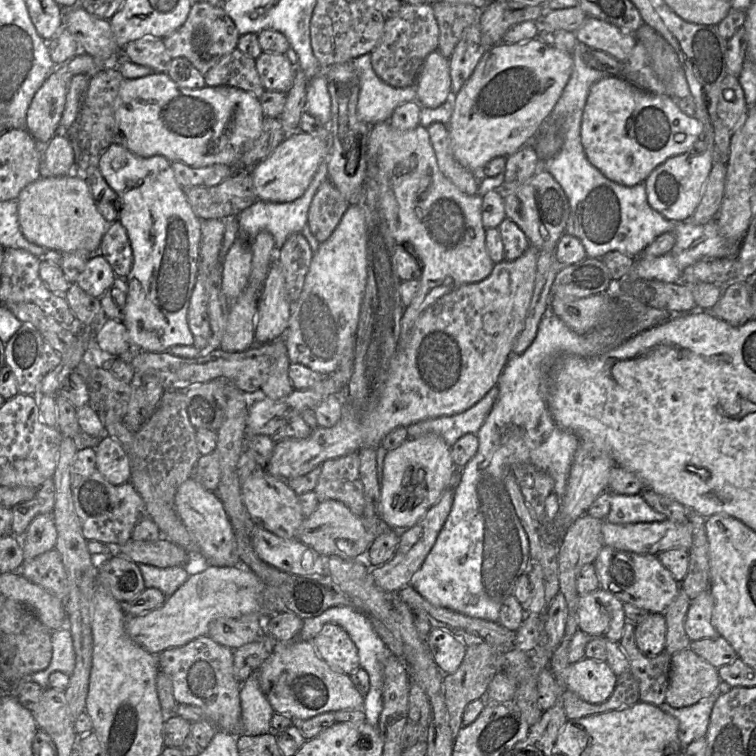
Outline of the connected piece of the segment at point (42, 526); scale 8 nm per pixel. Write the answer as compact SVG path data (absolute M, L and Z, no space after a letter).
M53 512L37 515L21 538L25 562L55 548L57 531Z

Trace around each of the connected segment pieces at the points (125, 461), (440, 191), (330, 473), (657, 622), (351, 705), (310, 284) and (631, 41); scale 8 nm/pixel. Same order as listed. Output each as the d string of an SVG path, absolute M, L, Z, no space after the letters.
M106 436L99 440L95 450L97 468L105 480L113 485L130 481L132 460L119 442Z
M388 121L379 122L371 126L372 127L370 129L367 141L367 179L374 178L378 184L381 210L385 216L394 240L397 244L408 245L421 264L420 288L410 305L404 308L401 319L400 338L405 338L407 331L413 327L414 323L426 308L432 305L440 297L448 294L462 285L480 282L487 278L491 274L495 263L489 257L485 245L486 228L483 226L481 214L482 196L478 194L467 195L461 192L442 174L437 165L436 155L429 138L428 129L418 125L416 128L411 130L399 130L394 128Z
M358 452L325 461L314 489L320 502L337 500L345 504L355 515L364 516L365 494L360 478Z
M649 614L635 626L635 640L639 650L647 657L665 652L666 620L664 615Z
M295 639L279 643L255 673L274 712L291 717L295 724L325 712L363 709L364 695L356 689L351 677L333 671L318 656L313 641Z
M350 204L345 213L343 214L340 222L330 235L330 237L320 243L319 248L316 252L313 252L313 257L305 278L304 286L299 298L292 303L291 313L289 318L289 326L284 335L285 344L287 347L287 354L290 363L303 364L311 370L318 372L323 376L331 375L344 359L347 359L349 355L354 355L355 343L356 343L356 332L359 323L359 316L361 310L361 304L364 297L365 287L367 282L367 223L366 223L366 210L363 205L352 205Z
M588 17L574 34L578 43L603 51L620 62L628 58L637 43L634 34L593 17Z

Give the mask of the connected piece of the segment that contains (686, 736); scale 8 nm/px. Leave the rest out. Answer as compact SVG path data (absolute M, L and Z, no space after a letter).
M717 687L712 695L689 707L674 708L667 702L658 706L679 721L679 740L684 749L694 740L706 737L713 706L721 695Z

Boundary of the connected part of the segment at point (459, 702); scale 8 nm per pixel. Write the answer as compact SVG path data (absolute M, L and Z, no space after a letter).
M487 643L476 644L467 647L464 659L458 670L444 675L443 688L445 704L449 716L449 726L454 739L463 727L462 718L465 708L473 701L486 695L488 685L493 676L503 671L506 666L505 655L513 648L497 648Z

